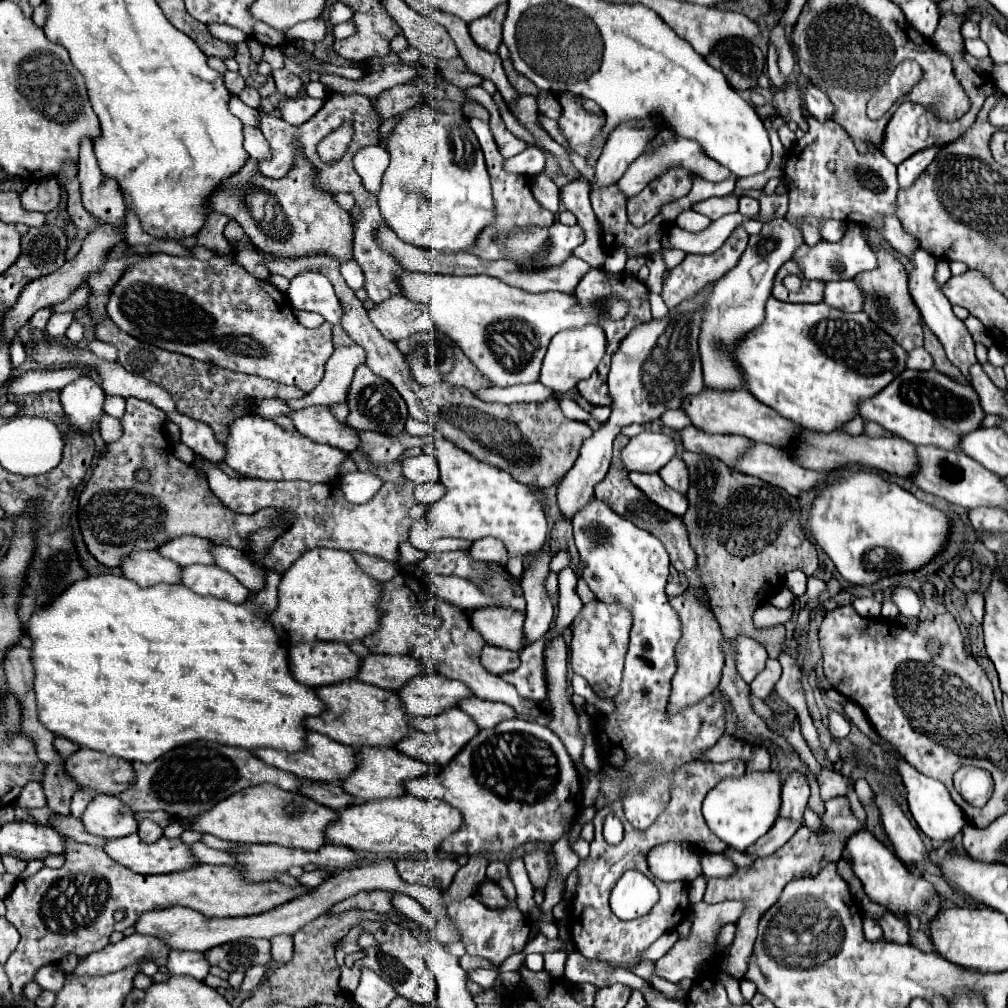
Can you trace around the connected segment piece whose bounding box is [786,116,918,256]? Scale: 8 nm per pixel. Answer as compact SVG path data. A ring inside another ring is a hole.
M812 116L808 118L810 130L794 144L794 170L788 170L790 174L790 206L786 218L790 220L802 220L804 240L808 246L818 244L822 240L818 232L818 222L836 218L844 222L870 222L878 216L884 216L884 222L880 230L884 232L886 240L892 244L894 250L900 254L912 254L918 248L918 240L914 236L908 236L904 232L900 220L894 216L896 208L896 166L886 160L886 156L880 150L872 150L866 154L860 154L848 136L844 128L836 122L820 124Z

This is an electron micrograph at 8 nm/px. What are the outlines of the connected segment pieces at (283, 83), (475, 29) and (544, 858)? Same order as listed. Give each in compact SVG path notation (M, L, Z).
M280 68L276 72L272 72L272 78L276 82L276 88L282 96L288 96L288 98L294 98L300 90L302 90L302 82L296 74L288 72L286 68Z
M500 4L496 10L490 14L470 22L470 36L474 42L488 50L488 52L498 52L498 46L502 44L502 22L506 16L506 4Z
M534 850L532 854L526 854L524 864L526 864L526 870L528 870L534 886L542 886L548 882L550 866L548 866L548 852L546 850Z

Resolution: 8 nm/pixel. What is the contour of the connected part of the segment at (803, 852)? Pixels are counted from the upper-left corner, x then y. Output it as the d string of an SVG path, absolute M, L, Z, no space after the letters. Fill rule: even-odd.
M832 798L832 800L828 800L826 802L826 812L822 816L822 824L824 824L824 834L822 836L812 834L810 828L800 828L772 856L756 860L752 870L738 868L738 872L734 876L730 876L730 878L708 878L708 888L706 888L706 894L704 894L706 904L716 904L716 902L724 902L724 900L740 900L740 902L746 904L744 916L740 916L740 920L736 922L736 936L734 936L732 944L728 946L728 956L724 956L724 960L720 960L720 956L716 956L712 960L712 964L710 964L710 968L714 972L718 970L720 974L728 974L728 976L732 976L736 980L742 980L744 972L748 970L748 960L752 956L758 922L764 916L764 912L772 904L776 904L776 900L780 898L780 892L784 890L784 886L790 880L796 880L796 878L816 876L824 868L824 864L838 862L842 858L844 848L846 848L846 840L850 836L854 836L856 832L864 830L864 822L860 822L854 816L848 798Z

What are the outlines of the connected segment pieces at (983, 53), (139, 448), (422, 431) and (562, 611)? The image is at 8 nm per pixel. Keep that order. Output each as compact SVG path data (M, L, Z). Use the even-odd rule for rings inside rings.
M978 38L978 40L966 40L964 42L964 48L974 56L974 58L978 58L978 60L982 60L982 58L986 58L988 56L988 46Z
M128 398L126 416L122 418L124 436L118 442L108 444L108 454L100 456L86 488L78 498L82 536L90 554L100 564L120 568L122 556L136 550L158 550L162 544L166 544L166 540L186 534L246 550L254 532L272 526L286 526L284 514L276 508L262 508L250 516L222 508L206 478L198 476L192 464L184 464L174 456L174 448L168 444L162 432L164 422L166 414L160 408L154 408L150 402L138 398ZM136 470L146 470L150 474L148 482L136 480Z
M408 418L406 432L412 434L412 436L428 436L428 434L430 434L430 424L418 422L418 420L414 420L414 418Z
M566 568L558 574L560 580L560 600L558 600L558 616L556 616L556 624L548 630L548 632L560 632L560 636L564 634L564 630L572 624L572 620L576 618L576 614L582 608L582 602L576 594L576 574L572 568Z

